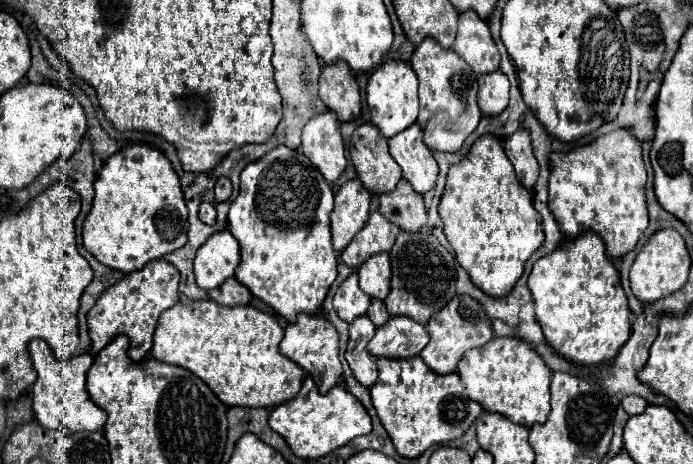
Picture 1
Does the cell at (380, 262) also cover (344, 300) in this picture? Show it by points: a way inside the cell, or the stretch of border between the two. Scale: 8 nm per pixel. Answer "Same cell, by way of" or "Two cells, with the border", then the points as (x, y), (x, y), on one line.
Two cells, with the border (356, 271), (356, 273), (358, 274), (358, 283), (361, 287), (361, 290), (363, 290), (365, 294), (372, 296), (372, 299)

